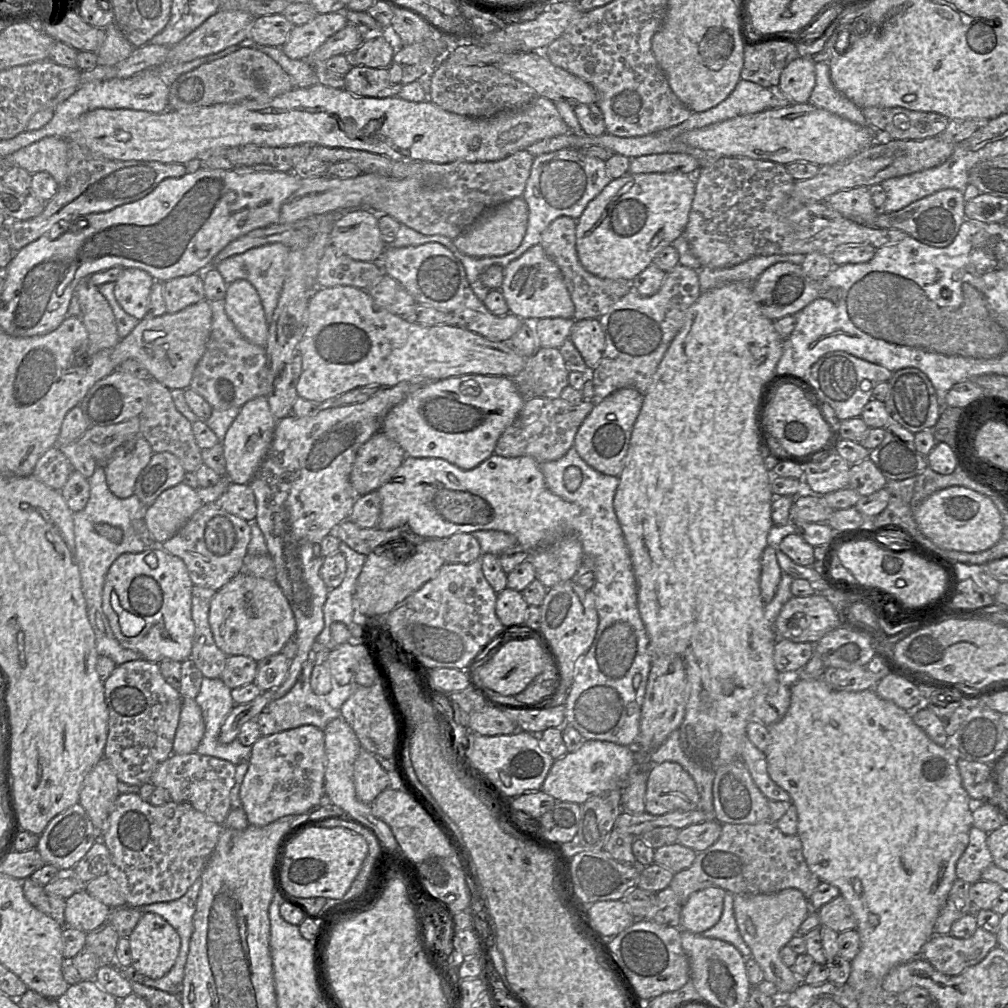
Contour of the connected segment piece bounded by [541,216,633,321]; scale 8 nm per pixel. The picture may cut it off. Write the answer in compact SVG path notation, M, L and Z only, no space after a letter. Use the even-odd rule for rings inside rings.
M562 216L543 232L541 244L546 254L559 266L575 306L574 319L599 318L621 297L633 290L633 280L601 278L588 272L581 264L576 249L577 220Z

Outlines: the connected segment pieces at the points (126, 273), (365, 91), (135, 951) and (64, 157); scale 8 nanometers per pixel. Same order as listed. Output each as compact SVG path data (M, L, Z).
M136 268L122 269L114 282L114 296L121 308L138 321L147 316L150 292L155 280Z
M352 67L345 75L347 91L356 96L386 98L397 96L403 85L390 80L389 67Z
M143 913L128 937L135 970L150 979L165 976L175 964L181 939L160 915Z
M50 136L4 158L12 166L23 168L30 174L48 172L60 187L66 183L68 177L68 151L67 139Z

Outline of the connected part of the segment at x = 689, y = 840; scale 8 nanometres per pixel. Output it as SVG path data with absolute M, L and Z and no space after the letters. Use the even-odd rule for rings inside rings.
M715 819L692 824L679 831L676 843L701 852L713 845L720 837L722 824Z

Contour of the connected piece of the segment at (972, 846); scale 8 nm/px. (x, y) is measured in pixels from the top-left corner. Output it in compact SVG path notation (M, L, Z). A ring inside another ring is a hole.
M973 826L969 831L969 843L956 864L956 875L969 884L981 880L983 871L993 864L993 857L987 845L989 833Z

